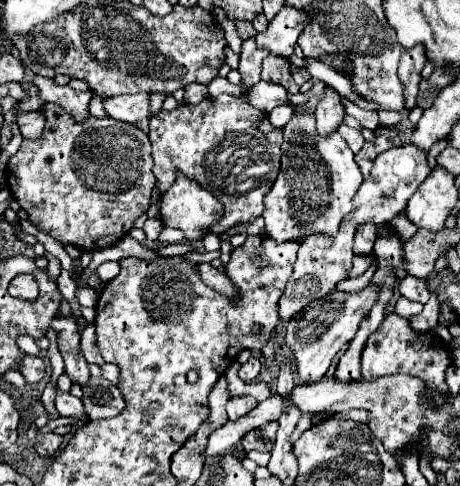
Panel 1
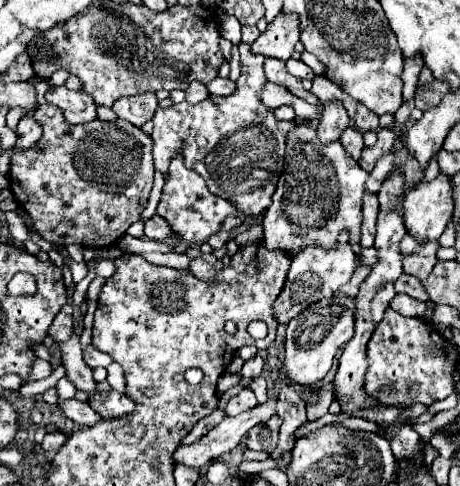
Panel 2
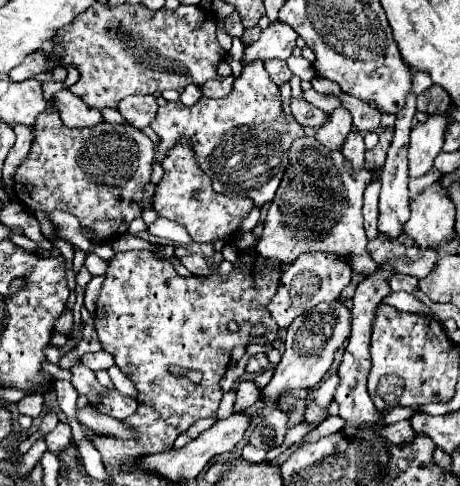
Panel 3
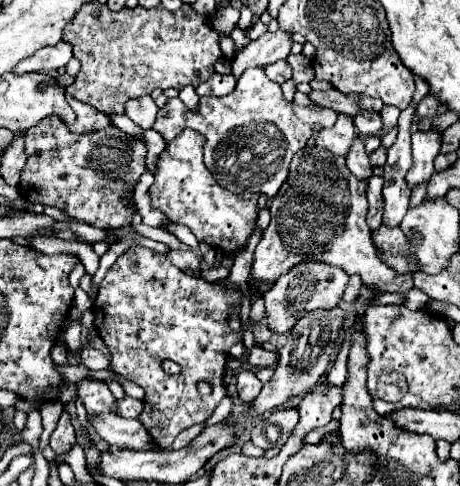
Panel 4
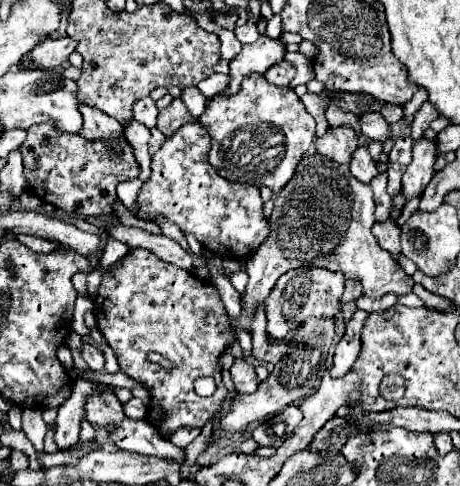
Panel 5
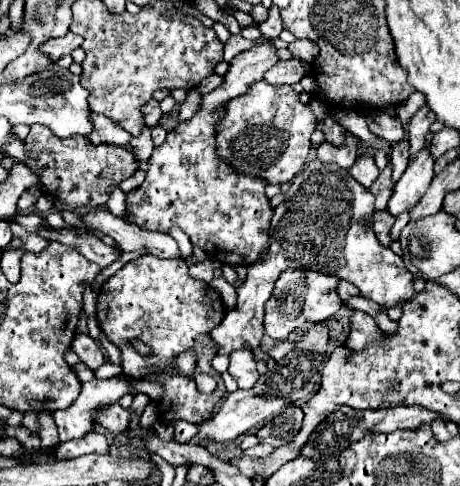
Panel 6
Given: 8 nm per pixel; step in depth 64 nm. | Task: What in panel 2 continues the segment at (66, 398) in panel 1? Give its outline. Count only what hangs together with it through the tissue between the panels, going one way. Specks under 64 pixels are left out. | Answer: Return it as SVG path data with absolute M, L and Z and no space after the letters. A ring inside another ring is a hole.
M70 400L68 404L60 404L60 408L62 408L62 412L64 412L70 420L74 420L76 424L86 426L86 428L90 428L90 426L106 420L106 418L102 418L100 414L96 414L88 404L80 404L78 400Z

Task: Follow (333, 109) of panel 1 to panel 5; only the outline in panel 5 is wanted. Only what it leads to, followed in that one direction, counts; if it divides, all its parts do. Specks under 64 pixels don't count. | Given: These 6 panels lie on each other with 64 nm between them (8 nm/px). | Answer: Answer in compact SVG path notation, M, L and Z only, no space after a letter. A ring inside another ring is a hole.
M338 126L336 130L332 128L322 138L316 140L316 152L338 164L350 164L356 148L358 134L350 126Z

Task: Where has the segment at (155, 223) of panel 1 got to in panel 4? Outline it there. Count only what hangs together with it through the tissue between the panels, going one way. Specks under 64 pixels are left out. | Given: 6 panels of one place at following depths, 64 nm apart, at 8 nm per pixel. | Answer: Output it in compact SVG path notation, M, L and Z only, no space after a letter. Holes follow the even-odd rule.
M170 224L170 232L182 242L182 244L186 244L188 248L192 248L192 250L198 250L198 240L196 240L196 236L188 230L188 228L184 228L182 224Z

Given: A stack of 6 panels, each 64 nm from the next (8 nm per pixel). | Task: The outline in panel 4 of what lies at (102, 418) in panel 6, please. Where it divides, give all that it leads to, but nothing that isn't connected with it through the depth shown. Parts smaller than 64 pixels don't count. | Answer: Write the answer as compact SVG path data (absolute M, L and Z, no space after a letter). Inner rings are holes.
M84 380L78 382L76 386L80 386L80 400L84 402L88 416L116 414L116 398L112 396L112 392L104 382Z

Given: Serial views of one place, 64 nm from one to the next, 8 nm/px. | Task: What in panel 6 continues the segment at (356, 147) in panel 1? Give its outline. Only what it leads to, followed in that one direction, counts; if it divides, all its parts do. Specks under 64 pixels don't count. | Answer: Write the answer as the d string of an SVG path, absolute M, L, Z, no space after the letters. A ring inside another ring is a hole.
M360 156L358 160L356 160L356 164L348 170L350 172L350 176L358 182L358 184L362 184L364 188L370 188L372 186L372 182L378 178L378 168L376 168L376 164L374 164L374 158L372 156Z

